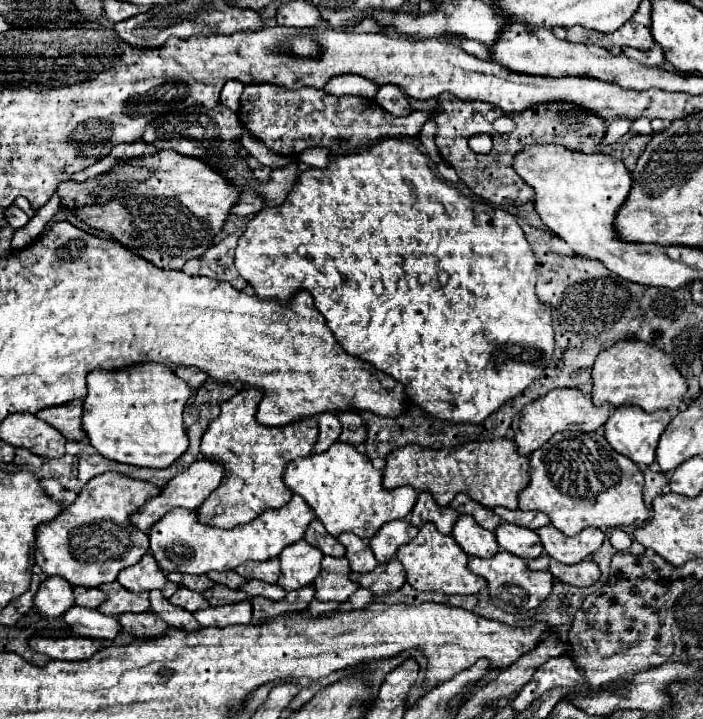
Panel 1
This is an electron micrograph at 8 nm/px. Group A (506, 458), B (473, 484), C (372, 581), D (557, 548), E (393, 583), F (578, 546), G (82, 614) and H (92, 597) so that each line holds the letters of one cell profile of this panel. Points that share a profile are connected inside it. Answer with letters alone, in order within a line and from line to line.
A B
C E
D F
G
H

